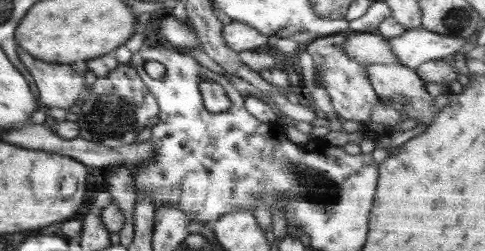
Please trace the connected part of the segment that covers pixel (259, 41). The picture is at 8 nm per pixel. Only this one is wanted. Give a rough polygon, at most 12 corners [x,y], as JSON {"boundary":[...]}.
{"boundary":[[232,20],[221,30],[236,52],[266,48],[267,36]]}

